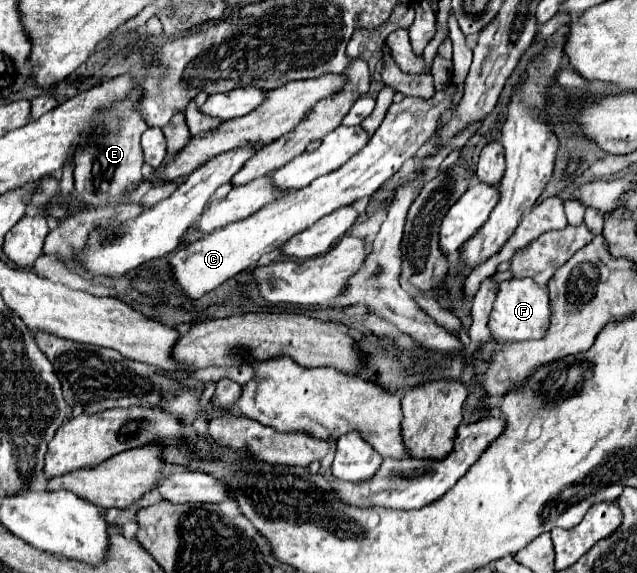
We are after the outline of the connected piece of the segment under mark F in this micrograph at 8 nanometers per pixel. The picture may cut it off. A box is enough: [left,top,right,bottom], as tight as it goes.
[487,278,551,342]

